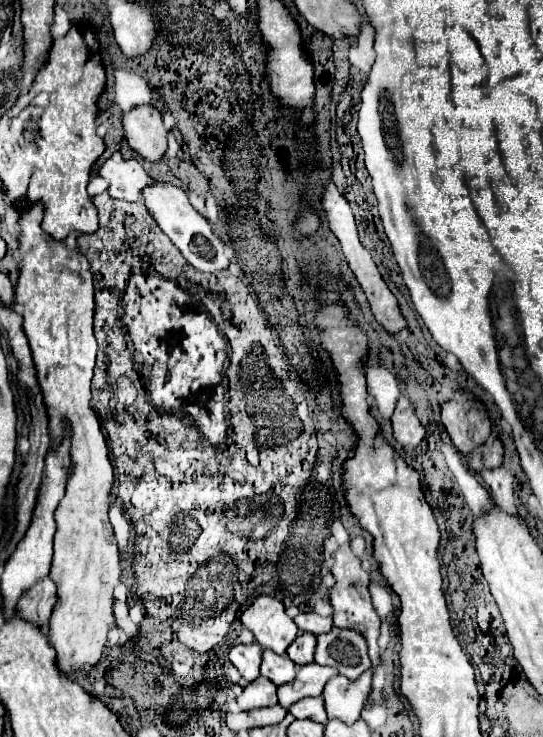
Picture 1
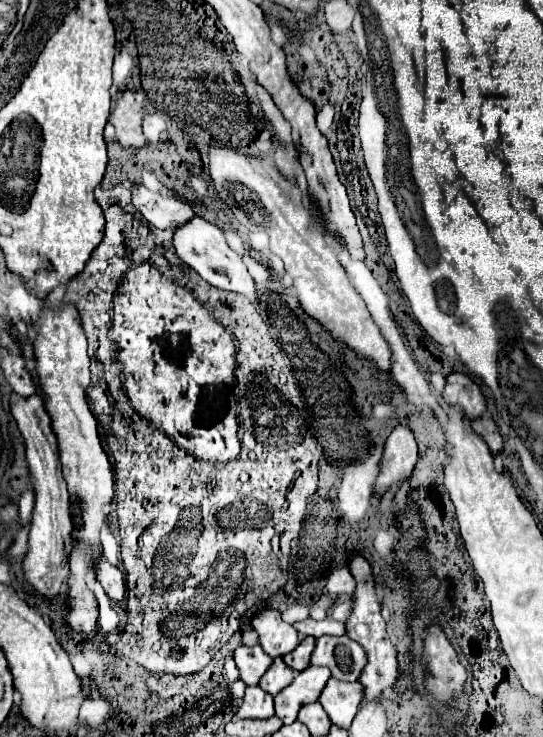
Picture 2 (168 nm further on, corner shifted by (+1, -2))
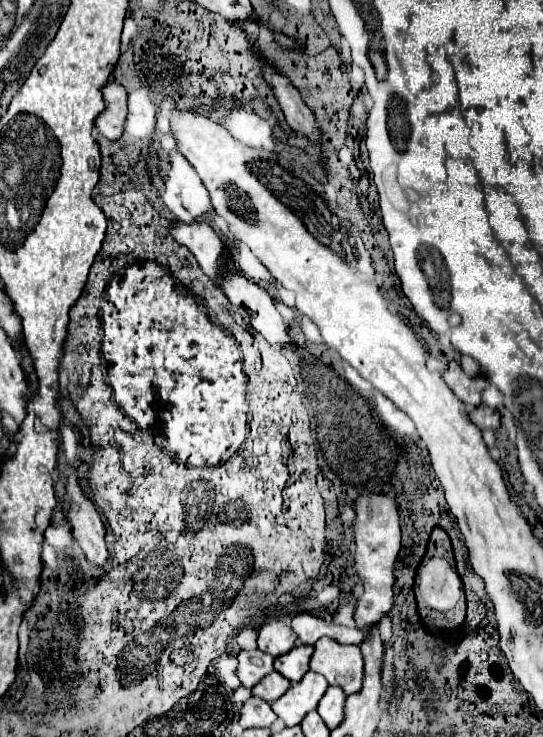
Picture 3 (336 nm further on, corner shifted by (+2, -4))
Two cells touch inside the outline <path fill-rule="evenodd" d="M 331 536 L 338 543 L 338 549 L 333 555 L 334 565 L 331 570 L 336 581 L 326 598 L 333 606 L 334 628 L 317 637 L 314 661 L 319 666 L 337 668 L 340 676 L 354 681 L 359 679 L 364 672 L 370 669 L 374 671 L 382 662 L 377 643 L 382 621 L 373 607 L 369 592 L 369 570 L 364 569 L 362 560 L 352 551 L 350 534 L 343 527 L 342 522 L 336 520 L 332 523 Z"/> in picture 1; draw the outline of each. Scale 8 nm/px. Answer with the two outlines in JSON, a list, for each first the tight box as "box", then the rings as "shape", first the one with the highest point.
[{"box":[326,520,382,671],"shape":[[[336,520],[331,525],[331,536],[336,539],[338,549],[334,553],[334,565],[331,570],[332,575],[335,577],[335,585],[332,586],[330,594],[326,596],[333,606],[334,613],[332,620],[334,627],[354,630],[362,639],[366,640],[368,647],[369,659],[372,663],[372,671],[377,668],[382,662],[382,656],[379,653],[379,646],[377,640],[380,636],[381,617],[373,607],[372,598],[369,592],[370,573],[369,570],[364,569],[362,560],[356,556],[352,551],[350,545],[350,534],[348,530],[343,527],[343,523]]]},{"box":[314,627,372,681],"shape":[[[339,627],[317,637],[314,661],[319,666],[337,668],[340,676],[351,681],[372,669],[366,640],[354,630]]]}]

